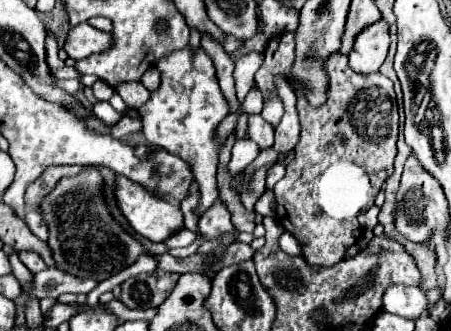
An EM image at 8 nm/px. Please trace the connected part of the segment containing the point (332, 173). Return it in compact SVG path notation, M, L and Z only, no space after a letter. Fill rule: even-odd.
M285 33L283 37L271 39L263 55L263 65L255 75L263 99L277 93L273 81L277 75L283 75L297 93L297 113L301 123L301 137L293 149L295 157L287 165L285 177L273 187L277 201L275 219L297 237L299 243L303 243L303 257L311 265L331 267L345 257L347 247L357 243L361 235L357 215L375 203L381 185L393 173L399 133L393 83L381 73L355 73L347 65L347 57L337 51L323 63L329 77L327 101L321 107L311 107L303 97L303 83L291 79L295 35Z

